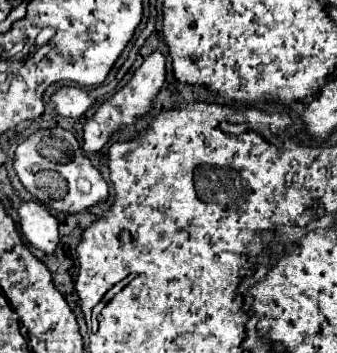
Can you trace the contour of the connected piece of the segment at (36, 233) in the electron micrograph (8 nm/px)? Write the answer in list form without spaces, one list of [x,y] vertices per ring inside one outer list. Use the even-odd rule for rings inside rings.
[[[22,201],[18,213],[20,213],[20,229],[28,239],[28,243],[52,255],[60,243],[58,221],[52,217],[52,213],[36,201]]]

